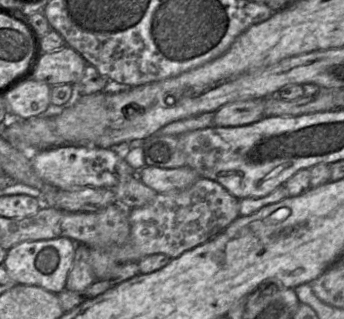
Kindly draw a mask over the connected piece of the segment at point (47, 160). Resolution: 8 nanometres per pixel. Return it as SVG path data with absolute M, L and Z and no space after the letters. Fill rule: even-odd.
M63 145L53 147L32 153L30 160L34 171L41 179L62 190L84 187L114 189L122 181L138 174L114 150L95 146Z

